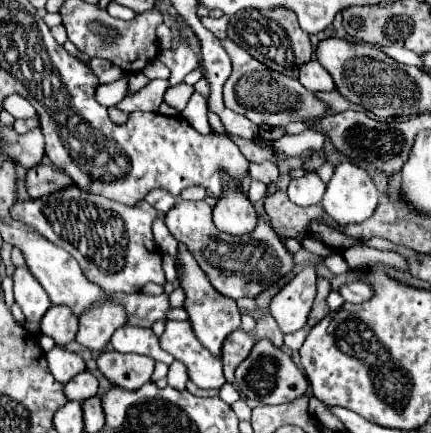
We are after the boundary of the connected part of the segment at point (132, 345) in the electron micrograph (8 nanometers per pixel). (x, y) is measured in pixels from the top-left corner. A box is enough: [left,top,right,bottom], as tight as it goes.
[111,325,173,365]

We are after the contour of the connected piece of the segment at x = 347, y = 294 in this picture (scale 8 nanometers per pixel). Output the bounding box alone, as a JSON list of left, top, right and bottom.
[339,283,373,303]

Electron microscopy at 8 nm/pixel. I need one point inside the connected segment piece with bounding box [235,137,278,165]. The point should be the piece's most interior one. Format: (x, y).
(256, 153)

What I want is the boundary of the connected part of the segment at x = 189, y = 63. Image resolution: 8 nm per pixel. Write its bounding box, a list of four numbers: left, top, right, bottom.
[157,39,199,85]

